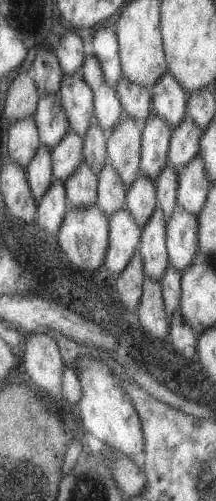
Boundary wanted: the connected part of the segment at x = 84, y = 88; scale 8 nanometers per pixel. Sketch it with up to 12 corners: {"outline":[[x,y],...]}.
{"outline":[[80,70],[62,75],[57,94],[82,139],[93,119],[91,88]]}

